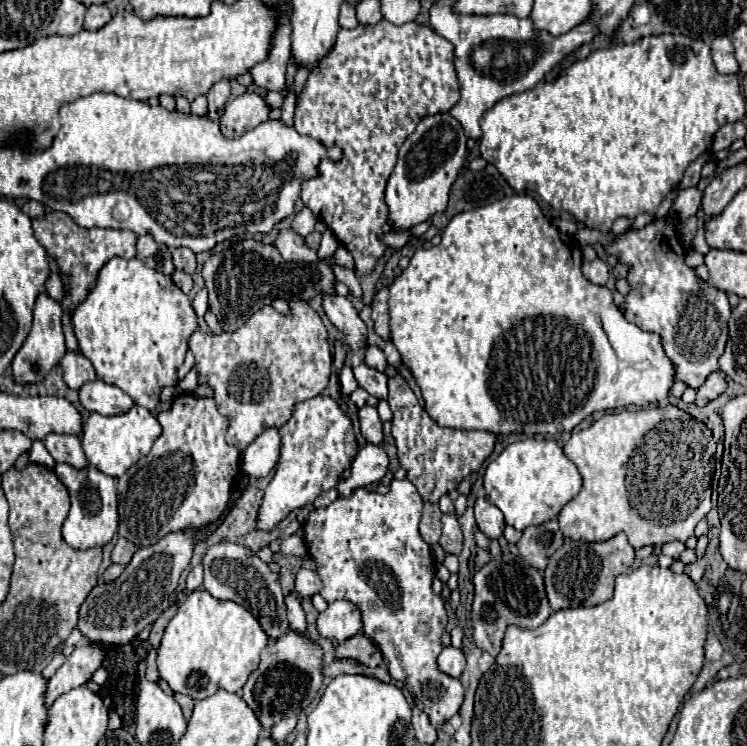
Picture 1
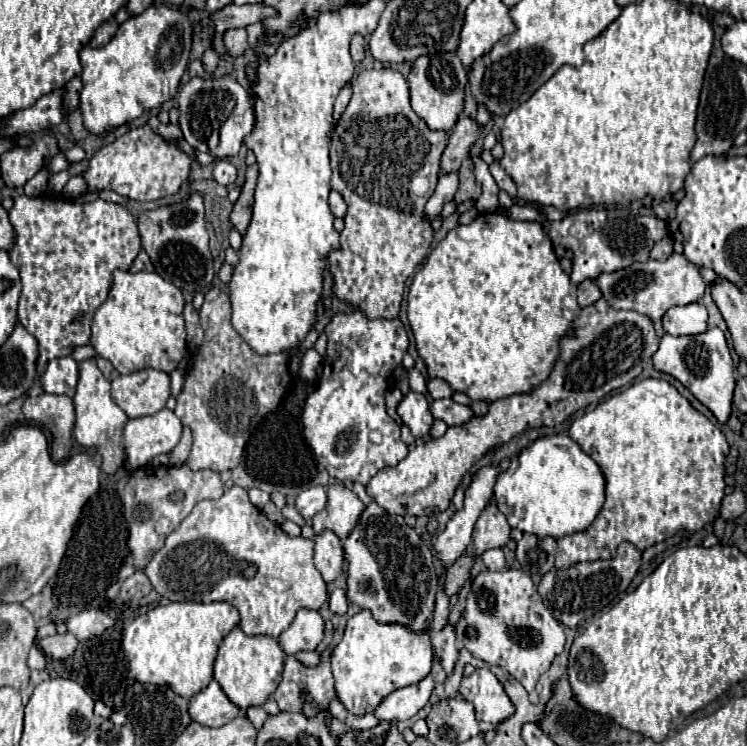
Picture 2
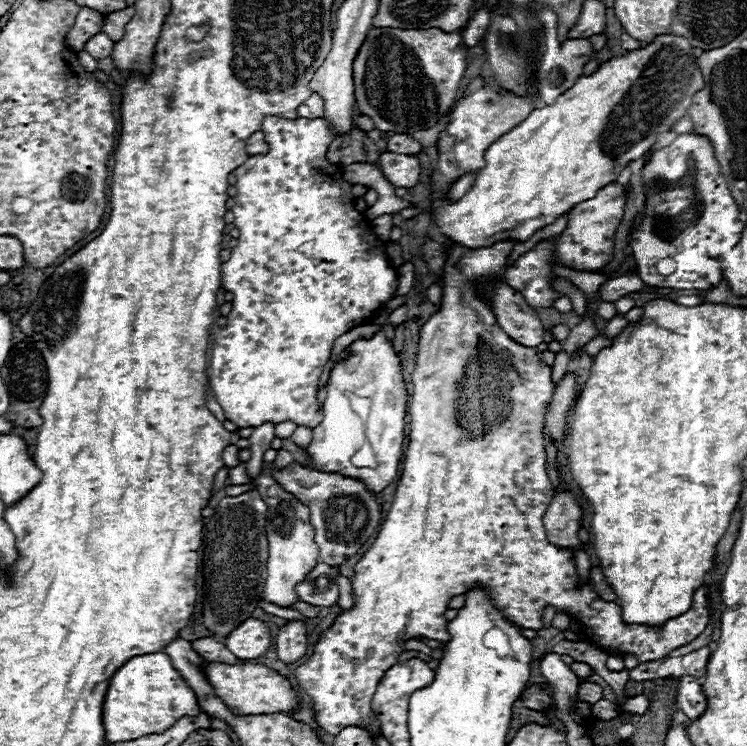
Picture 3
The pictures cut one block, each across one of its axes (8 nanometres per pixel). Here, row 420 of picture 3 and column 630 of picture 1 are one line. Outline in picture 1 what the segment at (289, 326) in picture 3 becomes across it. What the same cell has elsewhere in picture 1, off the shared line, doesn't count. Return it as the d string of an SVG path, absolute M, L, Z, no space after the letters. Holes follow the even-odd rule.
M656 220L642 230L628 230L616 236L616 242L606 248L608 254L616 254L622 264L630 266L628 282L632 292L626 296L624 314L630 322L646 332L656 332L662 338L664 350L668 358L676 366L676 380L686 382L690 388L700 388L704 380L718 370L718 358L724 352L728 340L728 320L730 320L730 304L726 292L710 286L708 282L700 280L692 268L684 264L684 248L678 236L676 226L668 220Z

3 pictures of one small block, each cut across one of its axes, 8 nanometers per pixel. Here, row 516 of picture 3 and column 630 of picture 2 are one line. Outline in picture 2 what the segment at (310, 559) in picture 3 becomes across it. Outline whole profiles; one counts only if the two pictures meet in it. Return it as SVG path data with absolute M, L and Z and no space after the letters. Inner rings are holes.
M672 254L668 260L648 260L648 262L634 262L630 268L602 274L596 280L596 286L602 292L602 298L614 310L636 310L648 316L652 322L660 320L664 312L672 306L686 306L698 302L704 296L704 280L698 272L698 266L686 260L684 254Z

